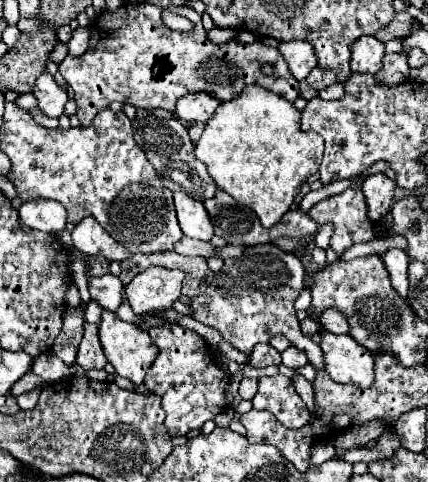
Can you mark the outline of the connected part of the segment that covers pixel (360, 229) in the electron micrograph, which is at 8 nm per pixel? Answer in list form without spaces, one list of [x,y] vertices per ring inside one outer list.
[[[345,190],[339,196],[327,198],[309,210],[309,216],[319,224],[333,222],[335,234],[331,248],[341,256],[357,242],[369,242],[375,238],[375,224],[365,216],[365,196],[361,190]]]

